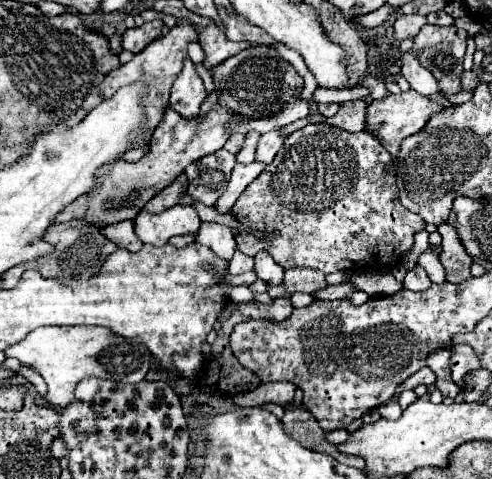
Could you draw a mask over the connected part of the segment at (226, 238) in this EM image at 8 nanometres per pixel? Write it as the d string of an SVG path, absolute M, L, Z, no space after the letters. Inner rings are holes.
M202 223L196 241L210 247L214 251L214 255L218 255L224 261L230 261L234 251L236 251L236 243L234 243L234 235L230 231L230 227L226 225L218 225L218 223Z

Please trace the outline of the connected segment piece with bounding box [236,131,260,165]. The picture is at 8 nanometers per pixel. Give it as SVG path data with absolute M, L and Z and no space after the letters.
M250 131L250 133L246 135L242 149L236 153L236 161L238 161L238 163L248 165L248 163L254 161L254 151L256 151L258 139L260 139L260 133L256 133L256 131Z

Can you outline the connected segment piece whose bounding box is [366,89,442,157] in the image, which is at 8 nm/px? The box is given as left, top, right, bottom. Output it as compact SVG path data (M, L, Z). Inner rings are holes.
M408 89L404 93L386 95L384 99L372 101L366 109L366 129L376 135L376 139L390 151L392 157L396 157L400 141L418 133L424 127L426 119L430 119L430 115L434 115L438 111L442 111L442 107L438 103L432 103L428 97L416 93L414 89Z

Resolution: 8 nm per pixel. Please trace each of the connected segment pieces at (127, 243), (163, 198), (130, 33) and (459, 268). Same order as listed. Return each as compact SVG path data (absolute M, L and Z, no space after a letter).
M122 221L122 223L116 223L116 225L102 227L102 235L108 237L112 243L116 243L120 249L126 249L126 251L132 251L132 253L142 249L142 241L136 237L132 221Z
M172 183L172 185L168 185L164 191L160 191L144 209L150 211L150 213L162 213L164 209L178 205L184 193L186 193L186 185L182 185L182 183Z
M150 21L138 29L126 29L126 33L122 35L122 49L140 53L152 41L156 41L160 35L162 35L162 21Z
M450 223L438 225L438 233L442 235L440 261L446 269L446 281L448 283L462 283L462 281L470 279L472 259L470 259L470 255L466 255L466 249L462 247L458 233L452 229Z

